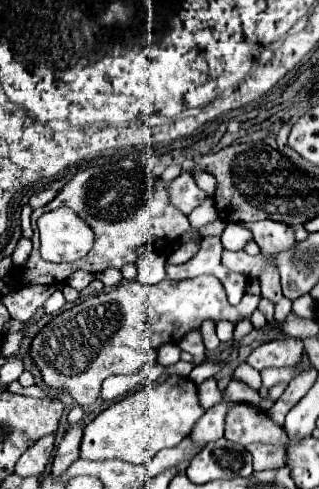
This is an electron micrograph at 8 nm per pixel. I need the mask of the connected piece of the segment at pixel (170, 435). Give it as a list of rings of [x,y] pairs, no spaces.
[[[169,376],[163,382],[147,384],[103,410],[91,424],[85,426],[81,458],[119,458],[131,464],[149,464],[159,450],[177,446],[193,430],[201,414],[205,414],[205,410],[197,398],[197,386],[189,378]]]

